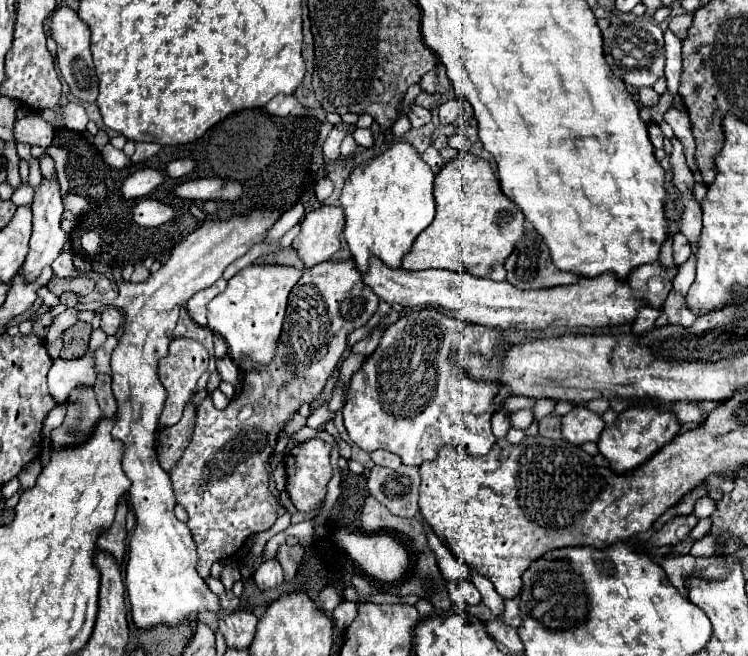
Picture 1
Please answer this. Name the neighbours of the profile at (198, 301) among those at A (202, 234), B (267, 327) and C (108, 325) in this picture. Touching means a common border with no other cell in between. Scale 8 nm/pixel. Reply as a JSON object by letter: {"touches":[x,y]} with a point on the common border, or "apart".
{"A":{"touches":[201,289]},"B":{"touches":[211,300]},"C":"apart"}

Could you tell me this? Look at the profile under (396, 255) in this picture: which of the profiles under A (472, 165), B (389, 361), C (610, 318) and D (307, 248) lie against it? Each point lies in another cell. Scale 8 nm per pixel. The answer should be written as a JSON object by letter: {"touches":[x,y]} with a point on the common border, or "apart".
{"A":{"touches":[428,225]},"B":"apart","C":{"touches":[382,264]},"D":{"touches":[344,219]}}

